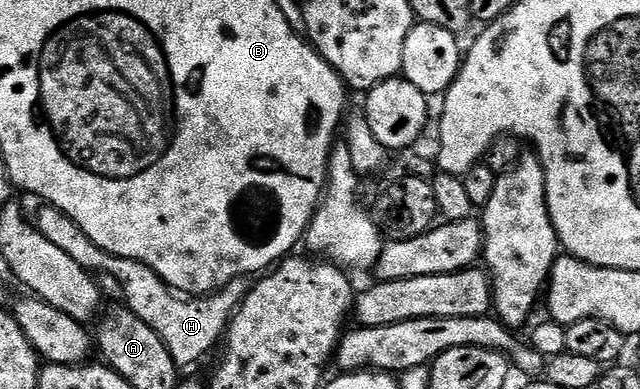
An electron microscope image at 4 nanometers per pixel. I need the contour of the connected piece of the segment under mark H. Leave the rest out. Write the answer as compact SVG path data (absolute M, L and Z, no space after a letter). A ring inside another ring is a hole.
M50 206L40 207L37 227L53 246L65 250L77 266L88 270L100 268L103 272L108 272L117 283L123 284L123 296L126 307L131 309L161 342L169 350L173 362L179 365L180 369L187 370L190 364L198 362L202 356L207 356L211 352L211 347L215 343L218 345L224 339L227 325L231 323L231 318L235 311L239 309L243 299L249 291L249 284L246 279L234 280L232 284L225 285L219 291L211 293L209 296L187 296L184 298L174 288L160 278L149 266L145 266L136 260L111 256L105 250L101 250L93 241L87 237L85 230L73 218L69 218L61 210Z

